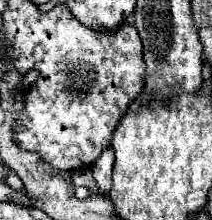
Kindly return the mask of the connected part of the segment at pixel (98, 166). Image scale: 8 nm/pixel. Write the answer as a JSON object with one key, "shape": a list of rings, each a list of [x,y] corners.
{"shape":[[[109,147],[109,149],[105,149],[101,153],[99,161],[91,169],[93,179],[95,179],[95,185],[97,185],[97,191],[101,195],[107,195],[109,189],[111,189],[111,169],[113,169],[113,151]]]}

